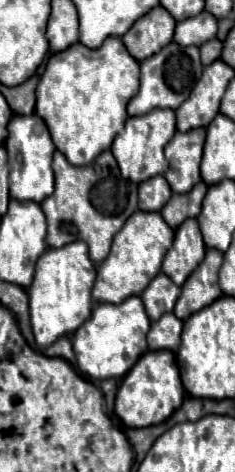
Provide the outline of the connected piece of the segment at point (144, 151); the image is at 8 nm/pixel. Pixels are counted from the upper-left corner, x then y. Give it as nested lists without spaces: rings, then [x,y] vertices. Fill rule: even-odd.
[[[155,108],[147,112],[145,116],[133,116],[125,122],[125,128],[115,136],[111,152],[121,168],[121,176],[133,182],[149,180],[149,176],[165,174],[167,160],[163,156],[163,150],[167,142],[173,138],[175,132],[175,112],[171,108]]]

